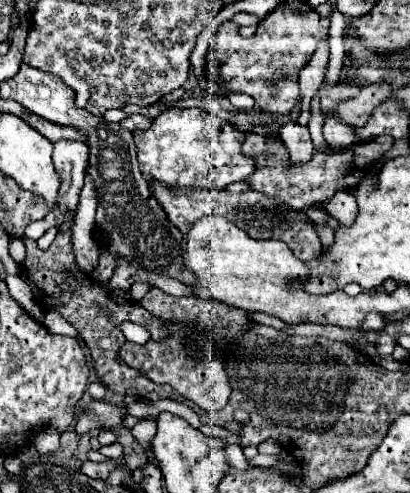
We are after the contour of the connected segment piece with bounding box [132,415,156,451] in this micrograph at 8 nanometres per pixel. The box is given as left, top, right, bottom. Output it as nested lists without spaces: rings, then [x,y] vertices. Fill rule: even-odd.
[[[150,415],[142,417],[140,423],[134,425],[132,435],[134,435],[136,441],[140,441],[140,443],[146,447],[146,451],[148,451],[148,445],[150,445],[150,441],[152,441],[152,437],[156,435],[156,421],[154,421],[154,417],[150,417]]]

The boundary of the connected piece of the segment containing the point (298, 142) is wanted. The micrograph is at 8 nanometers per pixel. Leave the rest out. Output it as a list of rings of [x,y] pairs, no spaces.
[[[284,123],[280,129],[280,137],[284,139],[288,153],[290,153],[290,161],[294,163],[304,163],[312,157],[314,147],[312,147],[312,139],[306,127],[300,127],[298,123]]]

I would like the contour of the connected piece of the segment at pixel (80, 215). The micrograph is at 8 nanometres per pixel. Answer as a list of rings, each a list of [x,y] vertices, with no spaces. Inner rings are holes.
[[[84,181],[76,221],[72,225],[72,249],[74,259],[82,271],[92,271],[98,263],[98,243],[92,239],[92,225],[96,215],[96,187],[92,181]]]

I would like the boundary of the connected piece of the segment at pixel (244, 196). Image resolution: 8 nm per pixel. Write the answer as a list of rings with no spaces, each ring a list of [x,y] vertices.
[[[152,183],[152,191],[156,193],[156,199],[160,205],[164,205],[164,211],[168,213],[168,219],[182,229],[182,233],[188,233],[188,229],[202,217],[208,215],[222,215],[234,225],[240,225],[252,239],[280,239],[290,245],[290,249],[296,253],[298,259],[304,263],[314,263],[320,257],[322,243],[316,233],[316,225],[308,219],[304,211],[290,209],[276,197],[268,197],[260,191],[242,191],[242,193],[232,193],[226,189],[168,189],[166,185],[156,185]]]

